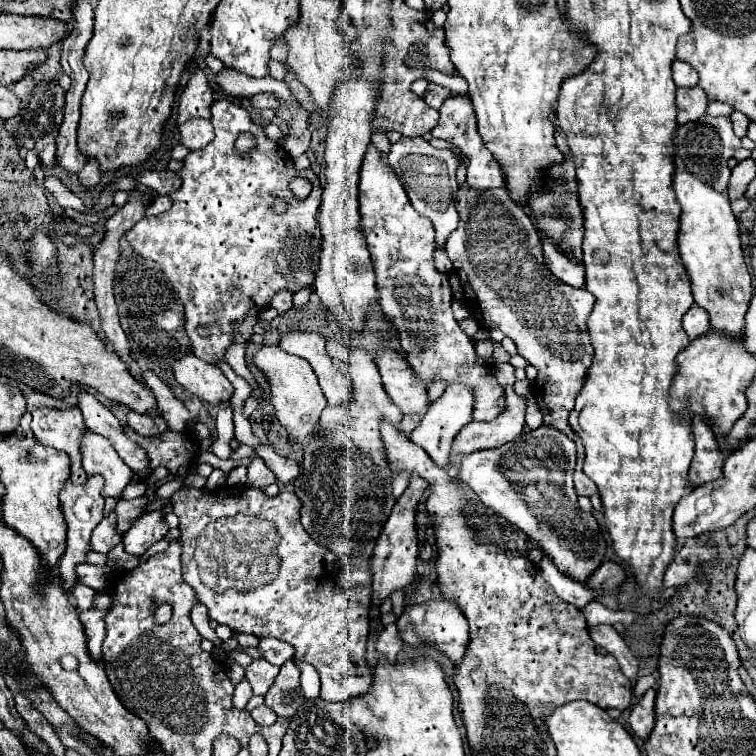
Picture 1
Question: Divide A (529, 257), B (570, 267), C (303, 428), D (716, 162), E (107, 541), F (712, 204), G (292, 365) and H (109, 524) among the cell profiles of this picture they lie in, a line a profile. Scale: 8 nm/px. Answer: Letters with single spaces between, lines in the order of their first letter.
A
B
C G
D
E H
F

